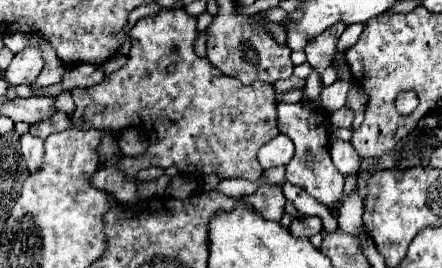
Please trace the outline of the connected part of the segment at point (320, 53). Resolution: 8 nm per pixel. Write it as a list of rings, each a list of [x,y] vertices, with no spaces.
[[[335,24],[333,28],[327,28],[321,36],[317,36],[317,40],[309,42],[309,46],[305,48],[307,62],[319,74],[319,78],[325,72],[325,68],[331,66],[333,56],[337,54],[337,40],[339,40],[339,36],[343,34],[345,29],[345,24]]]

